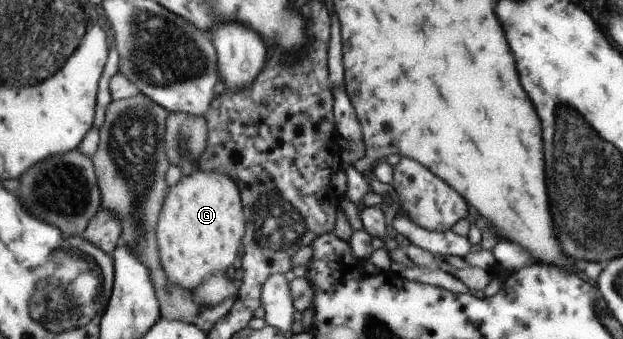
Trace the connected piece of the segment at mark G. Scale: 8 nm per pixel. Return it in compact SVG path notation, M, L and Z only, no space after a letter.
M199 169L194 170L183 175L175 185L166 188L155 224L157 251L166 281L193 292L195 287L199 287L213 273L223 273L225 269L229 269L229 265L237 255L239 241L244 236L243 229L246 229L246 223L243 223L245 214L241 213L241 202L237 183L221 171L205 173Z

